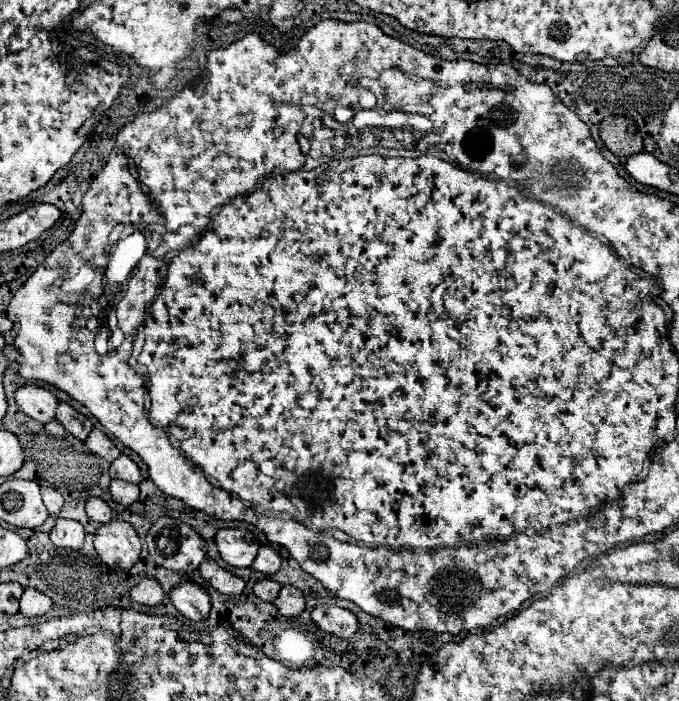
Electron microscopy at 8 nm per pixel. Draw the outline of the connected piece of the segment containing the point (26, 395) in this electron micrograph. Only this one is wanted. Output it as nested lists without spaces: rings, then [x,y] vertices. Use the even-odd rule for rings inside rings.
[[[24,385],[16,391],[16,403],[20,405],[20,409],[40,421],[40,423],[48,423],[54,419],[56,415],[56,407],[58,407],[58,399],[42,387],[34,387],[34,385]]]

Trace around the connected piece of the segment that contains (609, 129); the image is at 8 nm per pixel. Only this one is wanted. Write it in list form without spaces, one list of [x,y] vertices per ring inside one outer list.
[[[606,117],[600,125],[602,143],[618,157],[630,157],[642,151],[642,137],[638,127],[628,117]]]

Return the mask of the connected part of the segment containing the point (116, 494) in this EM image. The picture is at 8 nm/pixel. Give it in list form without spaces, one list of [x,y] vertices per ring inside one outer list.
[[[110,481],[108,491],[110,491],[112,499],[118,505],[122,505],[122,507],[130,507],[138,499],[138,495],[140,495],[138,485],[134,485],[134,483],[122,483],[122,481]]]

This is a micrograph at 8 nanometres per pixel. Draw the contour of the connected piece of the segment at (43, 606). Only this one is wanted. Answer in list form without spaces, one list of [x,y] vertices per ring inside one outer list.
[[[24,589],[24,595],[20,599],[20,613],[28,619],[34,617],[42,617],[50,611],[52,607],[52,599],[46,597],[44,593],[36,591],[36,589]]]

